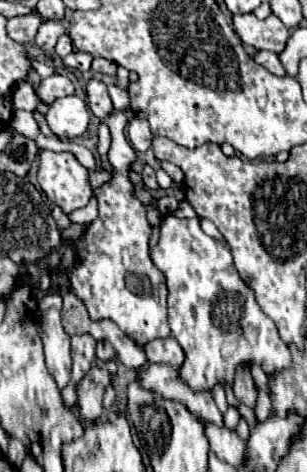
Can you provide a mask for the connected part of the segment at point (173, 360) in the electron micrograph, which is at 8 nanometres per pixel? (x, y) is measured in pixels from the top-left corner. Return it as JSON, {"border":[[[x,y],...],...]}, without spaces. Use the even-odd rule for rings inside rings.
{"border":[[[173,336],[163,338],[163,340],[151,340],[143,348],[145,348],[147,360],[153,362],[153,364],[169,364],[173,368],[181,368],[183,366],[185,354],[183,354],[179,342]]]}

